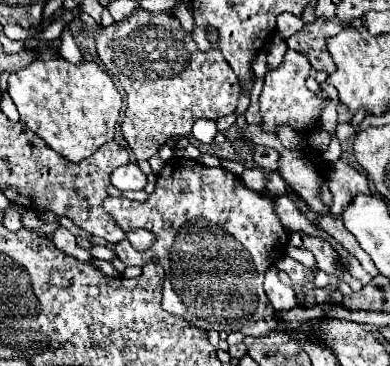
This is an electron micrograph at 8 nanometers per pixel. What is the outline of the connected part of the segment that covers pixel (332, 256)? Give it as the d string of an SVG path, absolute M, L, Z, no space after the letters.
M293 232L293 234L291 234L291 244L293 244L293 246L303 246L303 248L311 250L311 252L315 254L317 266L319 266L321 270L325 270L327 274L335 276L335 278L341 280L341 282L346 282L354 292L362 290L363 286L358 279L351 276L347 270L341 270L341 266L339 266L339 262L337 262L337 252L331 248L331 244L329 244L327 240L309 236L309 234L305 234L305 232Z

